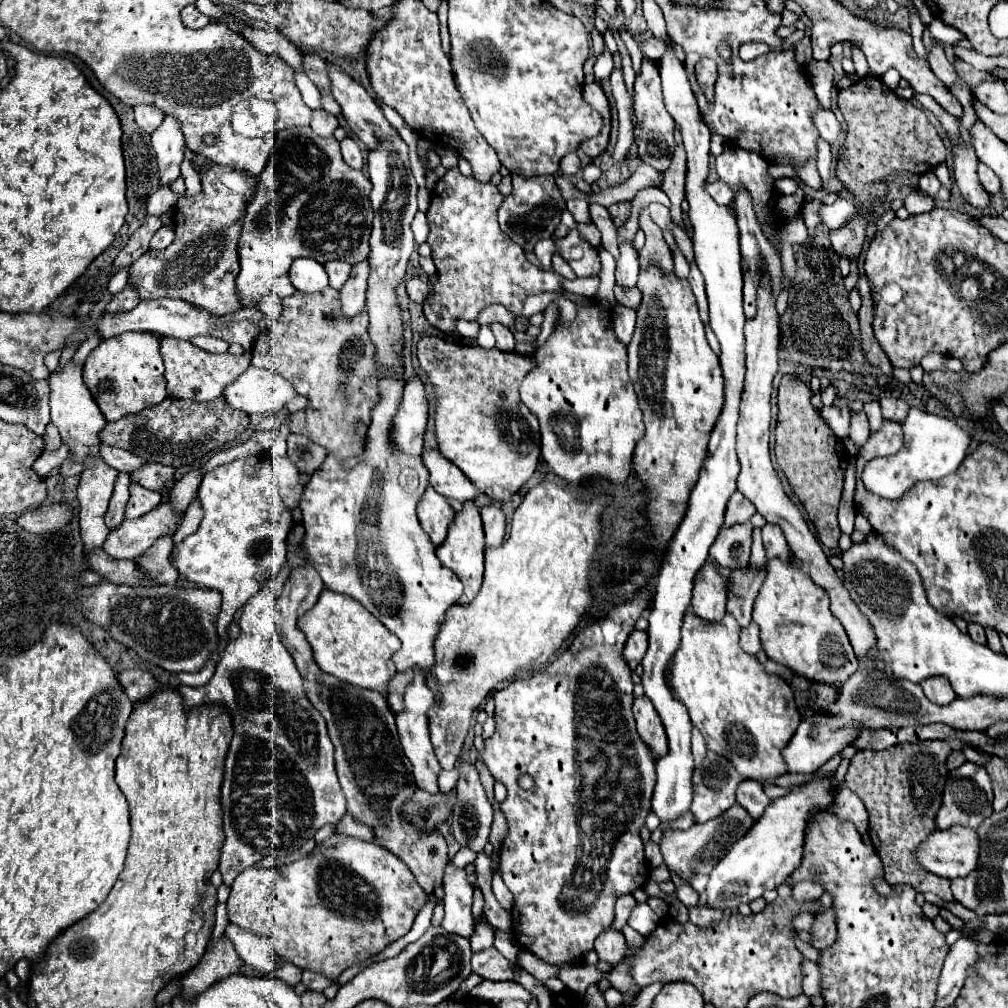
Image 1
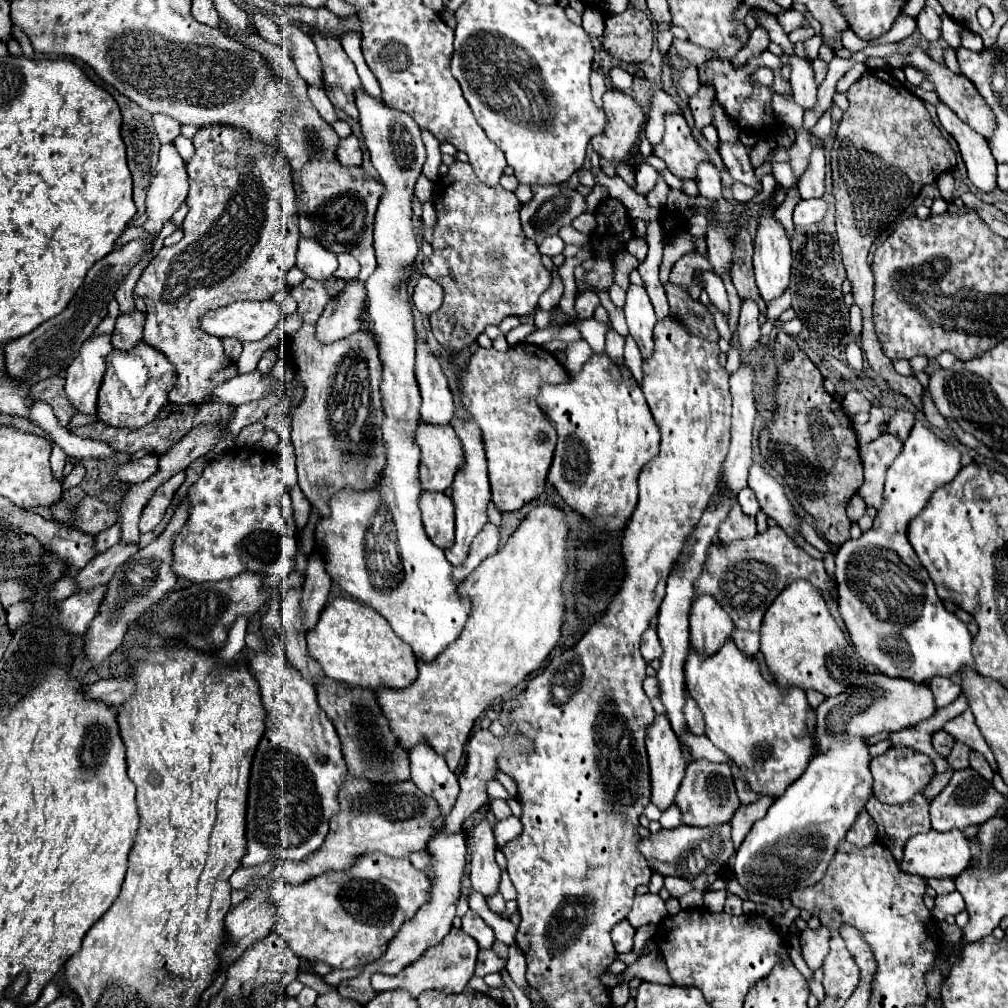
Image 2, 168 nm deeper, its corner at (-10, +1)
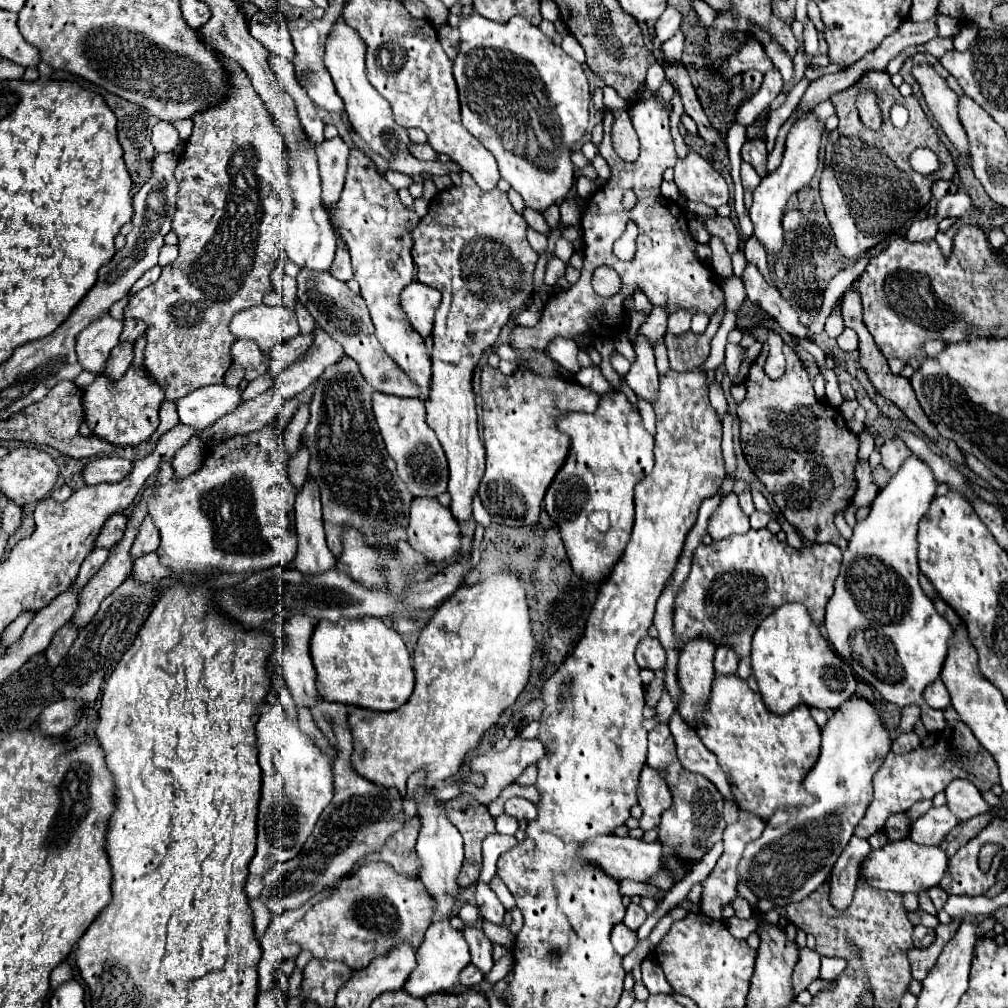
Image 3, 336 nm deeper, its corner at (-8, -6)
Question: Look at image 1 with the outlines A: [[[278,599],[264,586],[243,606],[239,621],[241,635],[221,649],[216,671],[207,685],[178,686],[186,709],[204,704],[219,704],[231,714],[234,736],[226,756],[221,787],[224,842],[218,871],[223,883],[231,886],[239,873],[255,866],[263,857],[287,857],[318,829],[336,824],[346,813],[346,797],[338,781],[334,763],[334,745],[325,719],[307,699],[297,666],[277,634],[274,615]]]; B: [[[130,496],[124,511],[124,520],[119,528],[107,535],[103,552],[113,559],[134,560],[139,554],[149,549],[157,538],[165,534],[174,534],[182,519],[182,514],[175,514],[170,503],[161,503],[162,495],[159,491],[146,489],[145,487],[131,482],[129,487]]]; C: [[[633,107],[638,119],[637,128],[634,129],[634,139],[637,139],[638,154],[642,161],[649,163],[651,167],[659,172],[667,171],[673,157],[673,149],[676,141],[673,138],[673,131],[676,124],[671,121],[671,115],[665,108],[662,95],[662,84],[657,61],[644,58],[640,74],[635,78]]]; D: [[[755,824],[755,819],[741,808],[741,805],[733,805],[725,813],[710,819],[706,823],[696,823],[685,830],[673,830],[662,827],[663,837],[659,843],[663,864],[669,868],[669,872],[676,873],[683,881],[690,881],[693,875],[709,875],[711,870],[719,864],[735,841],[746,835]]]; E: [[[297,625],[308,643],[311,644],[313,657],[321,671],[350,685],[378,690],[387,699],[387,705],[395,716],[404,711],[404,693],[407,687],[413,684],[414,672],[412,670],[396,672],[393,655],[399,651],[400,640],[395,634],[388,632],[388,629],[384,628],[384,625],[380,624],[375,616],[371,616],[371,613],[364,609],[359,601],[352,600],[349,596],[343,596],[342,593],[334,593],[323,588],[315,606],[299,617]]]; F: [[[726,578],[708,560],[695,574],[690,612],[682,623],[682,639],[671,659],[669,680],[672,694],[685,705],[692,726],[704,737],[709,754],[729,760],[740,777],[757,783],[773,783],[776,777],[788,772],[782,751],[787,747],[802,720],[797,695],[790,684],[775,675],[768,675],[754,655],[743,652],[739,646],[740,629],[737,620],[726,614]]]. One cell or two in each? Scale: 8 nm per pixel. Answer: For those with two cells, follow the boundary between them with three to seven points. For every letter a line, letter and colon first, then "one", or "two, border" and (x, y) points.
A: one
B: two, border (160, 504), (142, 516), (124, 520)
C: one
D: one
E: two, border (396, 672), (387, 682), (386, 697)
F: two, border (689, 612), (709, 623), (718, 622), (726, 614)

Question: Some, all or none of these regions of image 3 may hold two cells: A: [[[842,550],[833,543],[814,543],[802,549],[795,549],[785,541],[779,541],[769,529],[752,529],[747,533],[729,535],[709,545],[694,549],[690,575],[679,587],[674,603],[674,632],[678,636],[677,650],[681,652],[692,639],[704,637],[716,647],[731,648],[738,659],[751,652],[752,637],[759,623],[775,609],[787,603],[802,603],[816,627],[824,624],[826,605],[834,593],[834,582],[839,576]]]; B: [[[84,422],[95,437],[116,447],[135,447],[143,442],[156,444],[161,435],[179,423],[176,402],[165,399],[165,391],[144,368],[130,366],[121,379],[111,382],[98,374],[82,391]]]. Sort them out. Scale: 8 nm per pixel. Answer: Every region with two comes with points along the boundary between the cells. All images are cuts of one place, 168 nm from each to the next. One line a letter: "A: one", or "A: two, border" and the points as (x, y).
A: one
B: two, border (164, 398), (158, 408), (158, 426), (148, 440)

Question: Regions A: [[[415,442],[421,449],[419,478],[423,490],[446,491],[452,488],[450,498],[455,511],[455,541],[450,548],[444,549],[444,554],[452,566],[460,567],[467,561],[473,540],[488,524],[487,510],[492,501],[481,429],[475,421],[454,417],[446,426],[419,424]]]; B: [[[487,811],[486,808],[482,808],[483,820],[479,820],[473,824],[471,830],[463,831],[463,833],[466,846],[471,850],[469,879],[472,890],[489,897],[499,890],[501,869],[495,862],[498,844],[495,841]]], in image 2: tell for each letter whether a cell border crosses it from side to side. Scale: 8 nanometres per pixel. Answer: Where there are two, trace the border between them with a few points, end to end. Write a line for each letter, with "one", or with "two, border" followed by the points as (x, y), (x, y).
A: two, border (449, 425), (462, 444), (464, 456), (464, 462), (454, 476), (452, 487)
B: one

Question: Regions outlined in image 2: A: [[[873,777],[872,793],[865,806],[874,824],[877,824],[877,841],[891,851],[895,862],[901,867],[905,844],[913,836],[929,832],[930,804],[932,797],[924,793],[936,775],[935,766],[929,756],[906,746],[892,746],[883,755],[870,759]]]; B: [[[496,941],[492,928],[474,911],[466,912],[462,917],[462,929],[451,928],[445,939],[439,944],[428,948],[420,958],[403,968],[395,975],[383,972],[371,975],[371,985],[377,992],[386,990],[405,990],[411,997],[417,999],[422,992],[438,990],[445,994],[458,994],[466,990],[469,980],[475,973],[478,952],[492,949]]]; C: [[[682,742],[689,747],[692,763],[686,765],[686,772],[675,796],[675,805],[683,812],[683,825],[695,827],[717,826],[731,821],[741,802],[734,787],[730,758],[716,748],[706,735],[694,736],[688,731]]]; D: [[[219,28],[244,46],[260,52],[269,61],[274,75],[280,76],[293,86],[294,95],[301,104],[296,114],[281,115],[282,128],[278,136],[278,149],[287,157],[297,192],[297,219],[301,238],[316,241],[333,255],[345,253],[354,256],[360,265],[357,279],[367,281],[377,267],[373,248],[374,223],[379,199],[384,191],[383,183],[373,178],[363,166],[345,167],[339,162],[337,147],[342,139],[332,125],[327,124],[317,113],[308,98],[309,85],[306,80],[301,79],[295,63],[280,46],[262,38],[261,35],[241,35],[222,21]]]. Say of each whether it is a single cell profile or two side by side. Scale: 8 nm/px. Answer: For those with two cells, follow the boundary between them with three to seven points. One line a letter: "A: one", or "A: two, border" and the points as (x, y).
A: two, border (923, 791), (919, 791), (902, 803), (881, 801), (873, 792)
B: two, border (461, 929), (476, 942), (480, 949)
C: two, border (693, 760), (706, 758), (713, 762), (728, 762), (732, 765)
D: one

